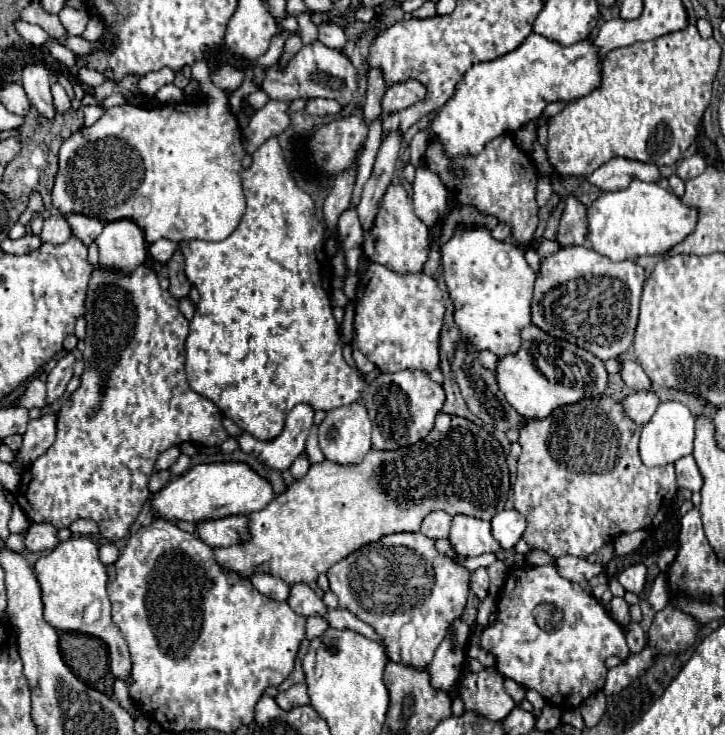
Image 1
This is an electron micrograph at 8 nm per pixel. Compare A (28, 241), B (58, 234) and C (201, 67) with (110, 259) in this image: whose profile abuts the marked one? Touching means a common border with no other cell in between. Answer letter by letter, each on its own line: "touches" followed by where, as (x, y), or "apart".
A: apart
B: apart
C: touches (134, 223)

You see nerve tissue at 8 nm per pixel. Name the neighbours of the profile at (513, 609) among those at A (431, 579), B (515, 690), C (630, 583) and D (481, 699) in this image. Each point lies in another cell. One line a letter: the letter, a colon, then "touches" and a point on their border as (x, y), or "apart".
A: apart
B: touches (515, 682)
C: apart
D: touches (499, 672)

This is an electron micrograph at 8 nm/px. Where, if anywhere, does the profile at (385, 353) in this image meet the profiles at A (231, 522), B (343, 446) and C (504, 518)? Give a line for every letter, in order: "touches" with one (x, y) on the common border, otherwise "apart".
A: apart
B: apart
C: apart

